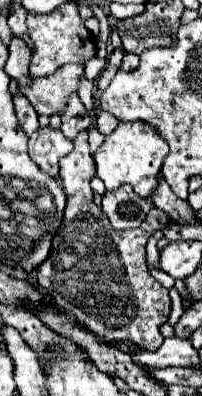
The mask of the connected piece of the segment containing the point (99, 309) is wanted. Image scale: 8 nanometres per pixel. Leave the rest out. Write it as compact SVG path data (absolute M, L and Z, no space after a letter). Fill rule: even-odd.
M82 130L74 140L74 150L60 160L60 178L68 204L64 222L52 240L50 256L38 268L38 284L62 310L104 340L130 340L144 350L156 350L164 340L160 326L170 316L172 300L168 288L164 288L146 266L146 242L156 230L162 230L170 218L160 208L152 208L138 228L114 230L102 208L94 204L94 192L90 188L94 174L96 168L88 146L88 130ZM114 252L120 254L120 258L110 258Z

